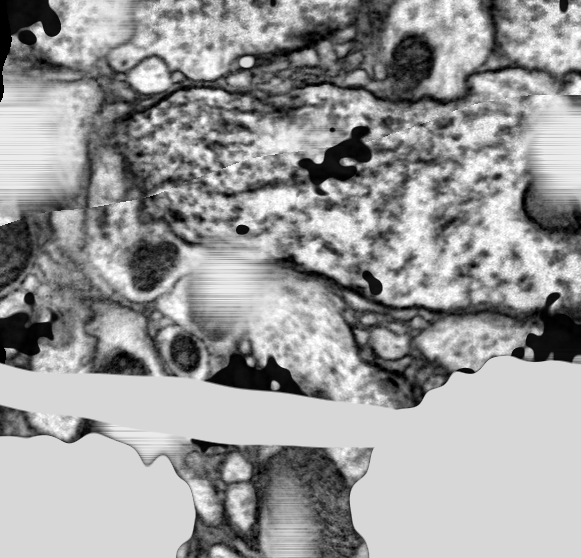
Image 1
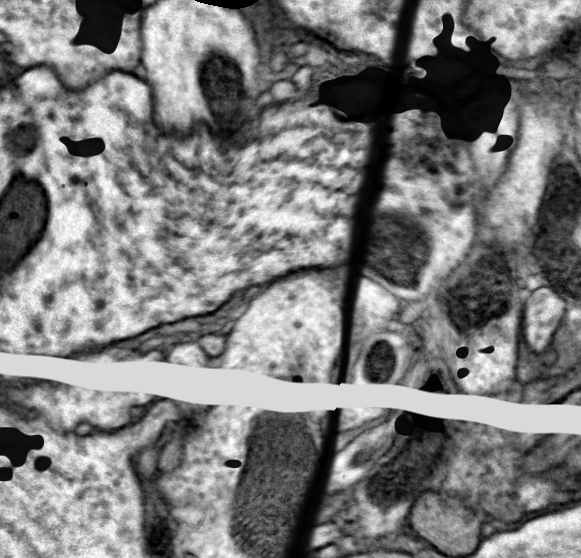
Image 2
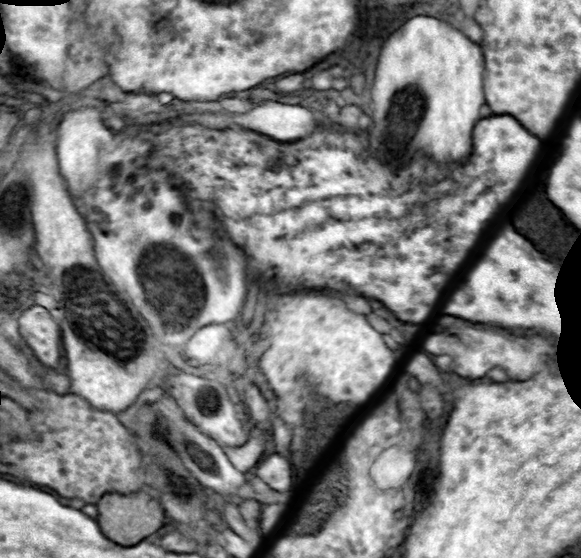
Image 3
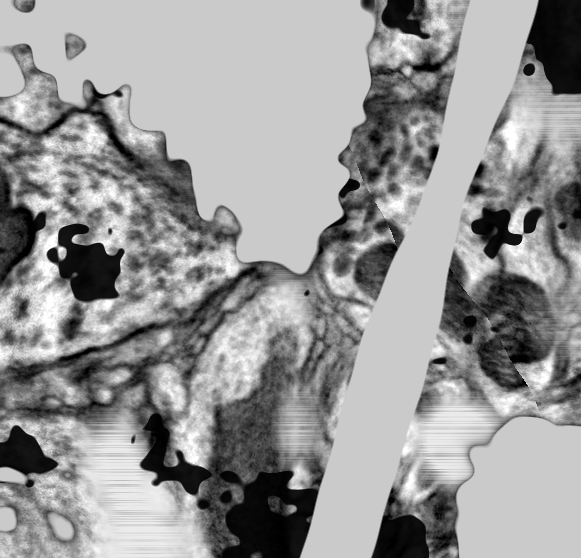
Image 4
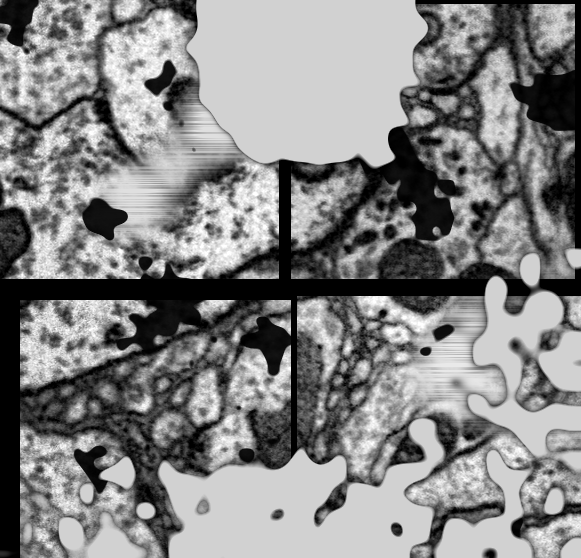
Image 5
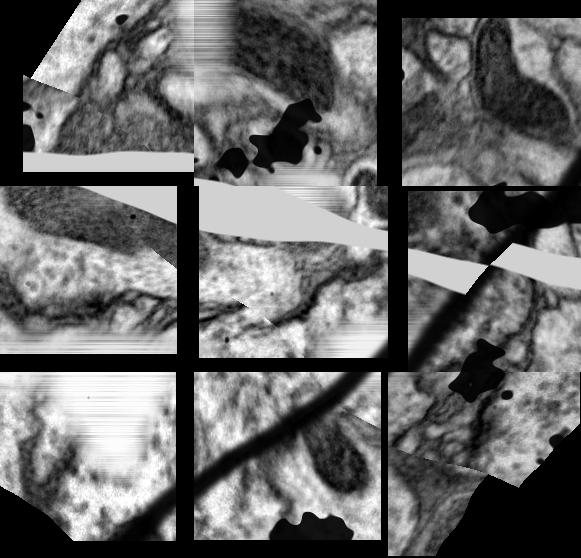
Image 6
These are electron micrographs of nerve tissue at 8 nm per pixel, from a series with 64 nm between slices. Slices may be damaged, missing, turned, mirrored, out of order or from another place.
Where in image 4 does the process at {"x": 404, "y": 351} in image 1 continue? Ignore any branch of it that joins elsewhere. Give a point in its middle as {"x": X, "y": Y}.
{"x": 168, "y": 386}

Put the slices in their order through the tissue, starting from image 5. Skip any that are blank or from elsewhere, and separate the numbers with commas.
5, 4, 3, 2, 6, 1

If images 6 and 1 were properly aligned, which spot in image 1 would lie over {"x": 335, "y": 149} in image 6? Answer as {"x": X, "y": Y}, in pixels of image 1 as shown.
{"x": 144, "y": 321}

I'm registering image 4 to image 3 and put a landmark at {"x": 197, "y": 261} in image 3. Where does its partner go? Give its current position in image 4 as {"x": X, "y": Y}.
{"x": 361, "y": 256}

